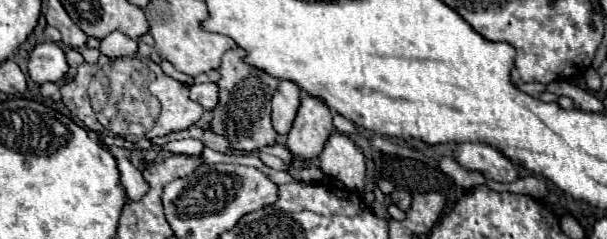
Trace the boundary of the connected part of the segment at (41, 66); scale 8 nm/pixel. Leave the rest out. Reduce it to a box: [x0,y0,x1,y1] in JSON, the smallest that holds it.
[27,42,69,84]

